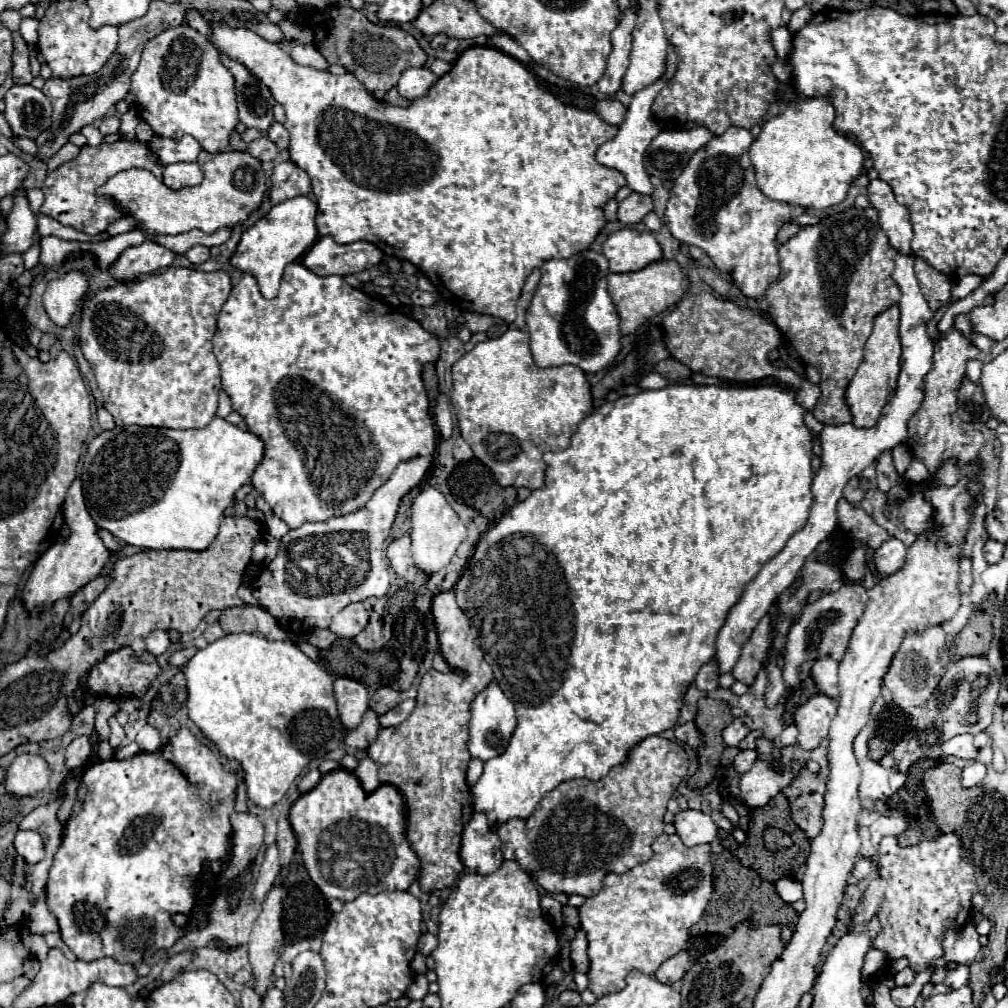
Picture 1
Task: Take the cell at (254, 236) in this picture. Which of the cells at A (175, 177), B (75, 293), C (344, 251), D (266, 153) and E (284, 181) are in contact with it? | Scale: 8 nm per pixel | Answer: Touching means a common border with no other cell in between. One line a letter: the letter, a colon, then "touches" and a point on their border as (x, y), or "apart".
A: apart
B: apart
C: touches (309, 248)
D: apart
E: touches (289, 198)

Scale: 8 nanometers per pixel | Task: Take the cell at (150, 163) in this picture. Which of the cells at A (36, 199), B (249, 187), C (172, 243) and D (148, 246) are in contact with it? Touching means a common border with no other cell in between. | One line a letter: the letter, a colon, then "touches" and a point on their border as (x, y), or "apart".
A: touches (43, 200)
B: touches (115, 174)
C: apart
D: apart

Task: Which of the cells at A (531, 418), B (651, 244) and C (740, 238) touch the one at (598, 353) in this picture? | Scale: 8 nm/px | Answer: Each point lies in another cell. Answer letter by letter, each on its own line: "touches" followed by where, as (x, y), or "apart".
A: touches (549, 366)
B: touches (607, 260)
C: apart

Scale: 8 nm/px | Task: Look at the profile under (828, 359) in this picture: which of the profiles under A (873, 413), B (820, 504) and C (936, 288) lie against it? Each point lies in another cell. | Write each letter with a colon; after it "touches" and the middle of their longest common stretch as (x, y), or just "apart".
A: touches (861, 362)
B: touches (895, 282)
C: apart

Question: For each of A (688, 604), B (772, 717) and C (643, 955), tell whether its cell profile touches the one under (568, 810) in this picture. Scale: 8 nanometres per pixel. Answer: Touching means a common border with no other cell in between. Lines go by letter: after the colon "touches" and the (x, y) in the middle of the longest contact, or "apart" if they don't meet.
A: touches (576, 778)
B: apart
C: touches (626, 870)

